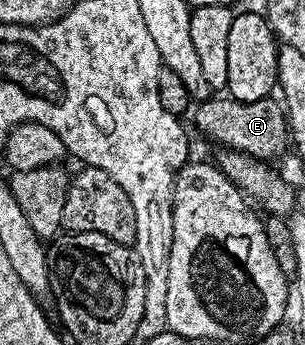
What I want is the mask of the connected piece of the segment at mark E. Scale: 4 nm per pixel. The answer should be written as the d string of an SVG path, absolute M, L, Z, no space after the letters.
M217 96L198 103L194 111L195 122L215 142L224 147L239 150L249 157L271 160L289 146L289 127L284 107L274 97L268 96L256 102L237 102L230 96Z

